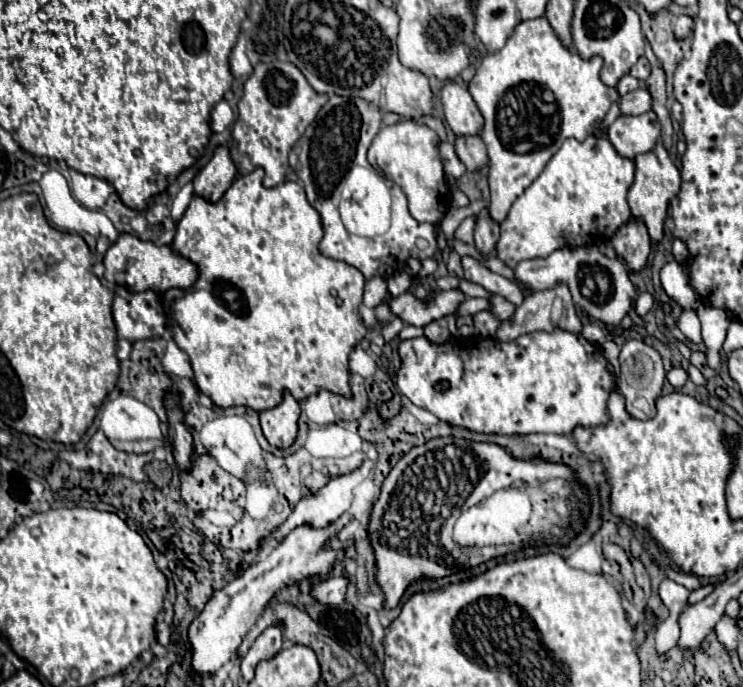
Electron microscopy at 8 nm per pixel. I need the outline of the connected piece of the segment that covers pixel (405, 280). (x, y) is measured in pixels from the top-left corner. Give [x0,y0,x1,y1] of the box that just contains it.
[387,271,411,295]

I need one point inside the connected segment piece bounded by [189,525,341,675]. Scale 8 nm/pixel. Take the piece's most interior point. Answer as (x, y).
(215, 635)

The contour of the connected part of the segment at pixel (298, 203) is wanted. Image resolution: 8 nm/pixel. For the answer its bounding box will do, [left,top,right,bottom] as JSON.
[163,169,367,411]

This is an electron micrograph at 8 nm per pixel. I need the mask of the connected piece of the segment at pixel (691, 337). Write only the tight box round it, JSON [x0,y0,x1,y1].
[679,311,703,345]

